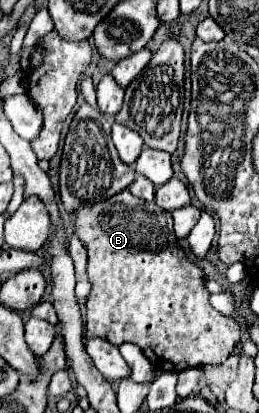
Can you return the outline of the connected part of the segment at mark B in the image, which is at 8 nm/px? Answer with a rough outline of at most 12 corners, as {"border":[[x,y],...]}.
{"border":[[129,190],[75,210],[87,338],[163,372],[221,364],[209,304],[171,212]]}

